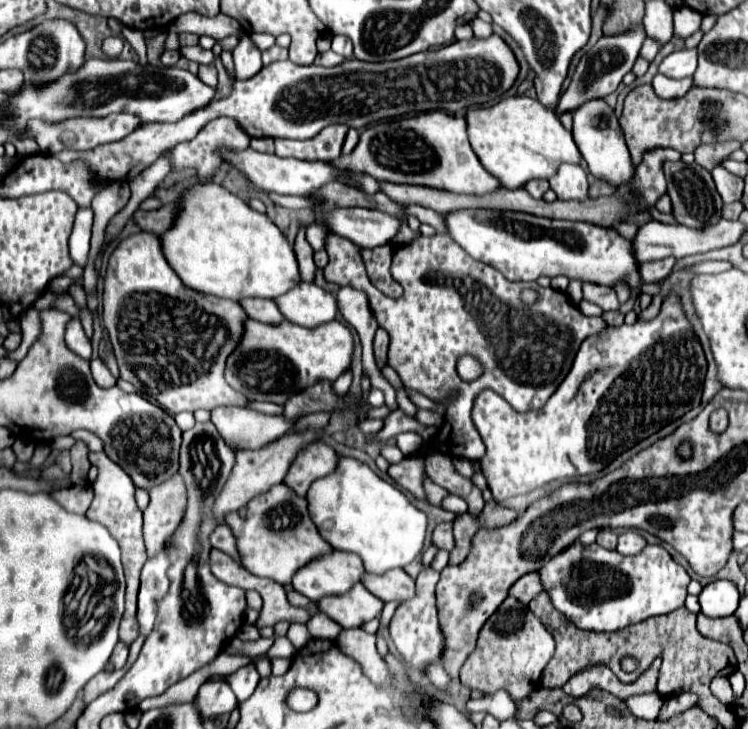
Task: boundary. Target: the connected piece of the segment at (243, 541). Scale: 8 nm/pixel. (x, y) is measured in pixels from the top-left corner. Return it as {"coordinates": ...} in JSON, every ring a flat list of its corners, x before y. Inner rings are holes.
{"coordinates":[[275,485,275,489,269,489,263,493,263,497,255,497,251,505,245,509,239,509,239,513,231,513,225,521,231,525,239,553,243,557,243,567,257,577,273,579,281,585,289,585,291,577,313,559,327,555,333,551,333,547,323,541,319,535,305,497,299,497,289,485]]}

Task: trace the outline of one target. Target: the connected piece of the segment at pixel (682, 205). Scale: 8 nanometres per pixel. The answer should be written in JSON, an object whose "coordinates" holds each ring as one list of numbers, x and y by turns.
{"coordinates":[[667,163,665,165,665,177,667,177,667,195,671,197,673,203,673,217,677,223,693,227,693,229,703,229,709,225,715,225,719,221,719,213,723,209,723,201,721,195,715,189,713,177,707,169,703,169,697,163]]}

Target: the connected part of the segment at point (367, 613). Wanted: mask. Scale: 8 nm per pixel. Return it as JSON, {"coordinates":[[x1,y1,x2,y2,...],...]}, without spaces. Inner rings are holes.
{"coordinates":[[363,583,355,585,351,593,345,593,343,597,325,597,319,601,319,609,329,615,333,621,337,621,343,629,361,627,363,623,375,619,383,611,383,601,371,595]]}

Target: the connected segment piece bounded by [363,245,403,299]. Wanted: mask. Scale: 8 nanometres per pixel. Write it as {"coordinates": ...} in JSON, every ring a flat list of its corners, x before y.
{"coordinates":[[391,245,363,249,363,261,371,283,385,295,397,299,399,295,403,295,403,287,391,275,391,253,393,253]]}

